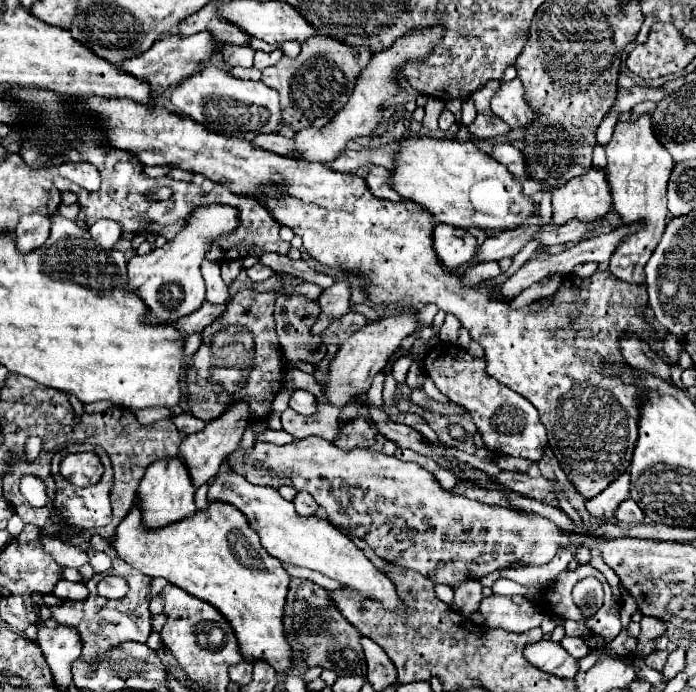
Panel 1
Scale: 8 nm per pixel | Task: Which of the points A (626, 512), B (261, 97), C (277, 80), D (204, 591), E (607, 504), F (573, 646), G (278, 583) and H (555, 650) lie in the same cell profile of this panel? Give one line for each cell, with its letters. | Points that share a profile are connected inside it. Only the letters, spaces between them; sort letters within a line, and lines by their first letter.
A
B
C
D G
E
F
H

